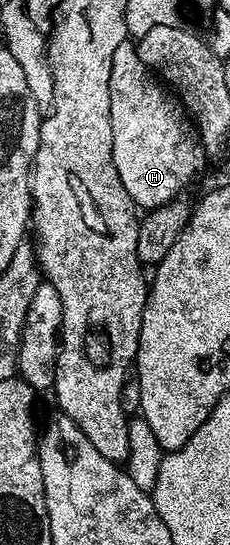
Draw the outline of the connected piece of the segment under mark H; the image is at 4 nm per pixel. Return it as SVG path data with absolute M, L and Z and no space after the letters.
M130 43L116 47L116 55L112 55L110 118L112 159L135 206L149 211L175 200L205 167L206 148L182 102L167 92Z

